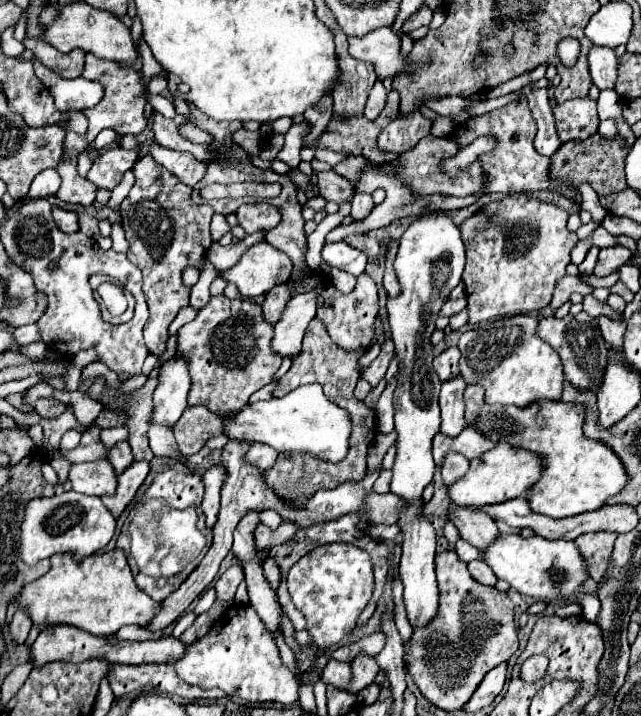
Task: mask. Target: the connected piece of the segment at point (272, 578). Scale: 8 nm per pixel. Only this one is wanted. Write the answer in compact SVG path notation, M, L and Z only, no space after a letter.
M267 558L262 565L267 581L273 590L277 590L281 581L281 572L274 559Z

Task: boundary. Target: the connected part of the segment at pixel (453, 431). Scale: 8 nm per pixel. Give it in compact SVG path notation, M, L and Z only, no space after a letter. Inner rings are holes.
M457 375L457 379L449 379L441 387L439 405L441 405L441 419L443 419L443 427L441 427L443 435L455 437L467 427L467 423L463 419L463 413L465 413L463 391L465 391L465 387L467 387L467 383L461 375Z

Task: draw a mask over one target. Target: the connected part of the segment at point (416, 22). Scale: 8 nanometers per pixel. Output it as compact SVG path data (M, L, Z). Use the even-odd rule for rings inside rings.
M421 7L419 13L415 13L409 21L405 21L403 31L409 33L409 31L413 31L413 29L419 29L419 27L423 27L423 25L429 25L429 23L431 23L431 17L433 17L431 9L429 9L429 7Z

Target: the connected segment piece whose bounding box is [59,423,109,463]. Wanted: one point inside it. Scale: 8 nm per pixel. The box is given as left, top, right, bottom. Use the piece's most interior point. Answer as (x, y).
(90, 448)

